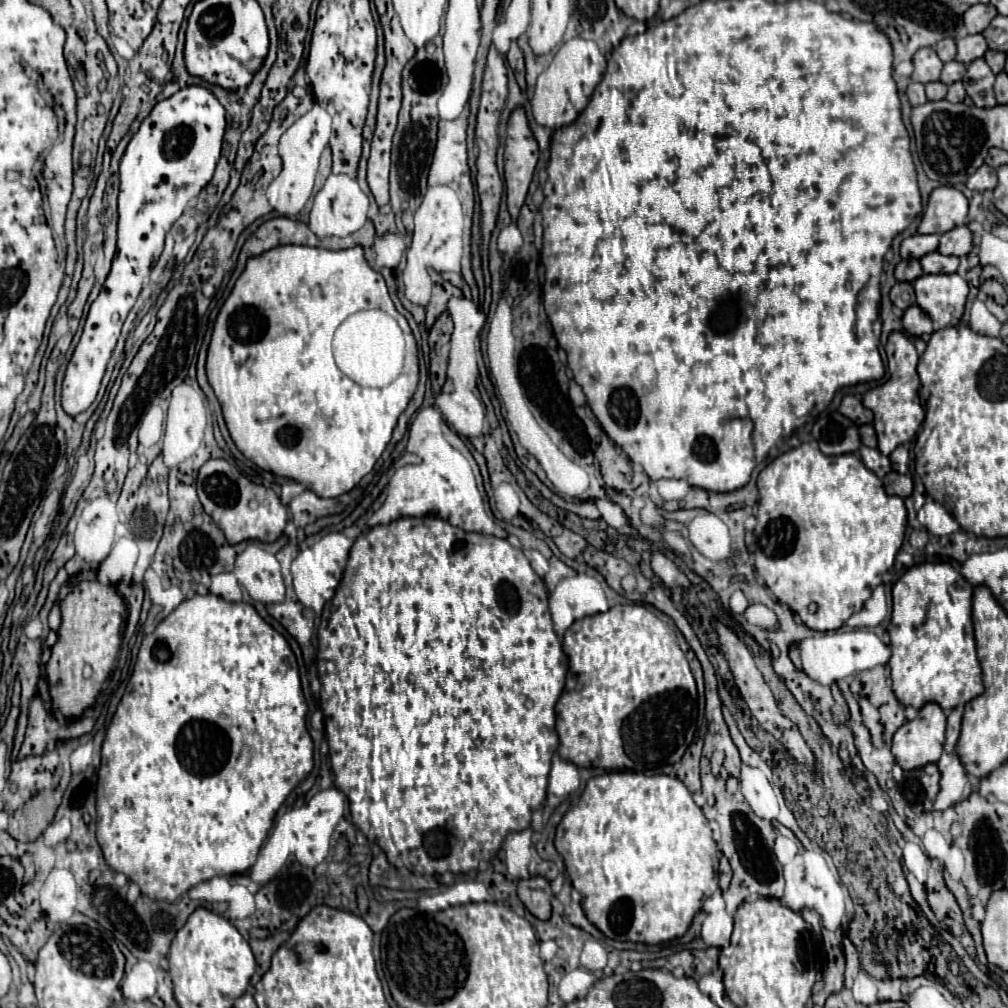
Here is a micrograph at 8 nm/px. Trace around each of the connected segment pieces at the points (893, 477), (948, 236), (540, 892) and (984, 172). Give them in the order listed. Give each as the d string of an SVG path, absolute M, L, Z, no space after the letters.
M889 472L889 474L883 478L883 484L885 484L885 492L891 494L891 496L907 498L907 496L911 496L911 490L913 490L913 480L911 480L911 476L899 474L899 472Z
M957 226L941 236L939 252L947 256L967 256L973 248L973 234L967 226Z
M535 876L529 880L519 882L519 900L525 904L525 908L539 920L549 920L551 916L551 900L553 892L549 886L549 880Z
M983 164L969 180L967 180L967 188L977 190L977 192L985 192L985 190L993 190L997 186L997 170Z

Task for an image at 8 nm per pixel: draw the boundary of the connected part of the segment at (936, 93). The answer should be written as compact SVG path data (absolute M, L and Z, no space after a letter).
M929 82L929 84L925 84L929 100L943 100L945 94L947 94L947 88L949 86L943 84L943 82Z

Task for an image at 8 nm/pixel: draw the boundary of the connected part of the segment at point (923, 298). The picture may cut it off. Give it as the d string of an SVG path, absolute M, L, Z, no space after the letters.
M925 274L913 282L917 304L941 328L961 320L969 286L959 274Z

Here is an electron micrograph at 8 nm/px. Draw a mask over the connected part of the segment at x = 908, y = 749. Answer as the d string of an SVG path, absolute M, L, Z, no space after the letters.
M925 704L919 714L905 722L893 736L893 756L903 770L915 770L931 762L939 762L945 742L945 712L937 704Z

